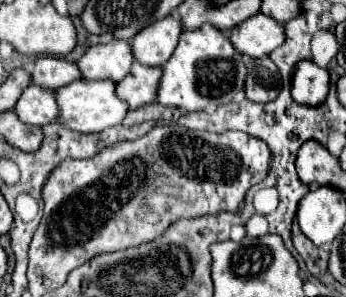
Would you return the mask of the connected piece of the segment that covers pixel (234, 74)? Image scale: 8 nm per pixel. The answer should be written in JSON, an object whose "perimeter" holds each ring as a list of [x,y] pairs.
{"perimeter":[[[213,26],[185,30],[173,56],[163,66],[157,100],[163,106],[177,106],[183,110],[203,110],[207,106],[227,104],[233,100],[233,94],[243,88],[245,74],[247,68],[243,56],[233,50],[233,44],[229,42],[229,36],[225,32]]]}

